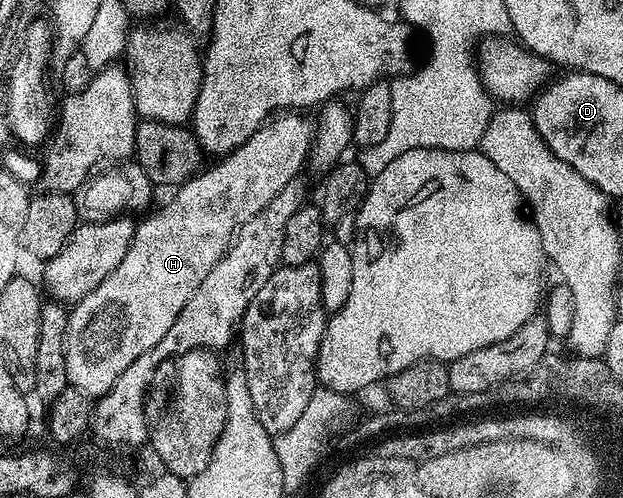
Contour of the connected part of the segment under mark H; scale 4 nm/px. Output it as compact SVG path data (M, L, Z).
M275 115L273 119L254 132L252 138L248 138L248 142L244 142L230 155L221 157L215 163L218 165L211 172L202 170L199 171L197 176L190 177L185 184L175 191L178 193L159 212L151 211L145 217L147 220L135 227L134 237L128 246L128 254L124 254L120 266L116 266L116 270L112 270L112 274L108 274L108 278L104 278L104 282L100 282L100 286L96 286L96 290L92 290L92 294L88 294L69 309L68 330L64 338L64 370L66 371L69 387L78 388L91 398L103 396L105 392L112 390L112 382L116 382L116 378L120 378L120 374L124 374L124 370L128 370L128 366L132 366L132 362L136 362L136 358L140 358L140 354L152 350L156 346L156 342L160 342L160 338L164 338L164 334L168 334L168 329L172 326L172 322L176 322L176 318L180 318L180 310L184 310L184 306L188 306L188 298L192 298L192 294L196 294L196 286L200 286L200 282L204 282L204 278L208 278L208 270L212 270L212 266L216 266L216 262L220 262L220 258L229 248L230 242L234 238L234 233L237 232L239 226L244 222L248 222L248 218L260 214L260 210L264 210L264 206L268 206L268 202L272 202L272 198L276 198L276 194L280 194L280 190L284 190L284 186L288 186L288 182L299 179L301 172L298 171L301 170L302 164L304 168L307 163L310 146L314 142L316 131L315 125L311 121L309 124L302 116L305 115Z

